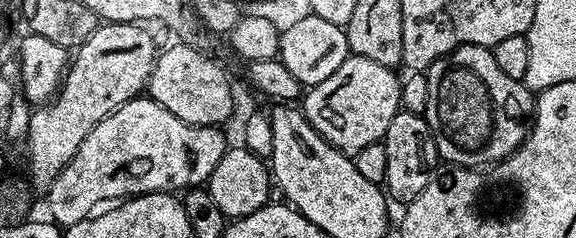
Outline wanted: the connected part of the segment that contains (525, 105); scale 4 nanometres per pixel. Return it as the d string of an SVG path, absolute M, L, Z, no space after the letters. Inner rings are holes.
M459 46L427 69L427 106L423 115L435 138L438 157L450 165L481 170L506 160L529 135L534 112L534 93L522 81L507 78L507 74L499 70L492 51L483 46Z

